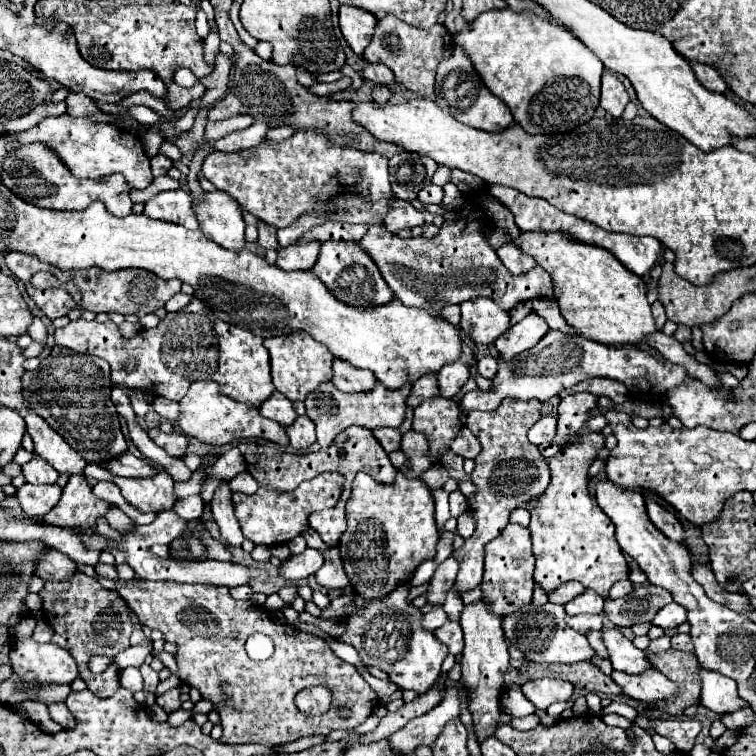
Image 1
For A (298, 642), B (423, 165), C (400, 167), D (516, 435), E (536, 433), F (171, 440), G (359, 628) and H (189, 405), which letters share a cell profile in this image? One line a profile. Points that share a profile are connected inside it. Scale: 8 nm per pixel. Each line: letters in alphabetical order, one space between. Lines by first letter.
A
B C
D
E
F
G
H

